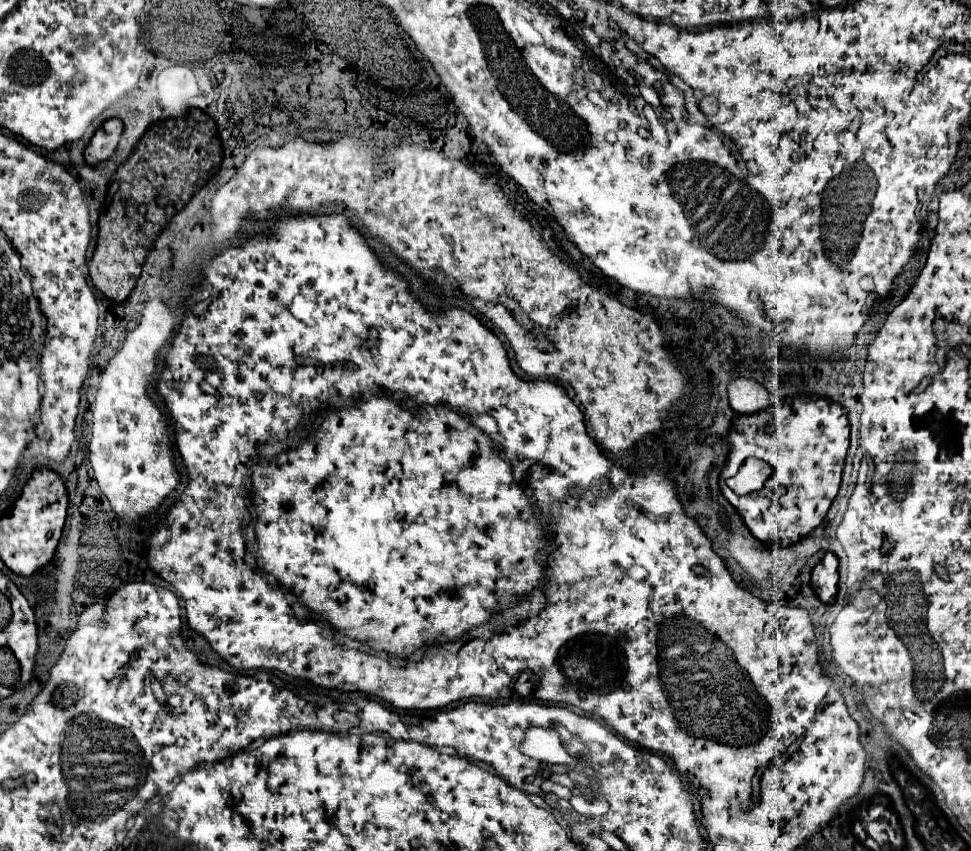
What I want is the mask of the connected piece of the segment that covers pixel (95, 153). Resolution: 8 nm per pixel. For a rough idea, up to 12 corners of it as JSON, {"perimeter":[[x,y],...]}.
{"perimeter":[[120,119],[106,121],[90,139],[88,165],[108,161],[122,135]]}

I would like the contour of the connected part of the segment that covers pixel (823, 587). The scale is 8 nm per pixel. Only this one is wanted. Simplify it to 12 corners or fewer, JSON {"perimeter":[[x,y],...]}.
{"perimeter":[[834,553],[812,571],[816,597],[832,605],[838,593],[838,559]]}

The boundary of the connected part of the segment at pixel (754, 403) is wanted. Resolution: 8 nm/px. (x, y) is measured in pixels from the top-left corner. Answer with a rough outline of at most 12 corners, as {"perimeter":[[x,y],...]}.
{"perimeter":[[748,379],[730,381],[728,401],[740,415],[776,403],[766,387]]}

